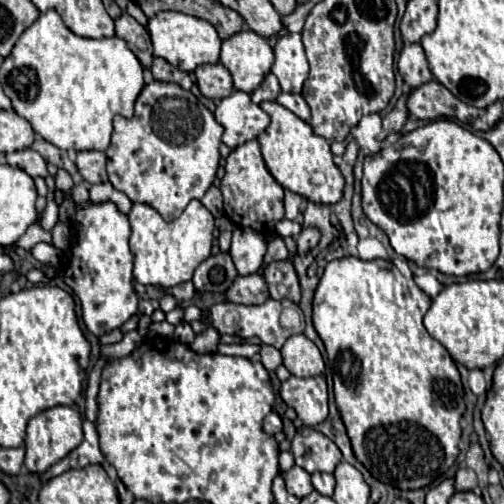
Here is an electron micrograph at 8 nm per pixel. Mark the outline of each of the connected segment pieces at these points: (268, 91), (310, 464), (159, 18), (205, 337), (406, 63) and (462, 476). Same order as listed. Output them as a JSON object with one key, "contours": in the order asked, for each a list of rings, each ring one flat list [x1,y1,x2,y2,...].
{"contours":[[[269,74,269,76,263,80,263,84,251,94,251,98,253,98,255,104,261,104,261,102,265,102,265,100,275,100,275,98,279,96,279,92,281,92,281,86,279,86,275,74]],[[315,428,297,430,291,444,295,464,305,468,309,474,333,472,335,466,341,462,341,452,335,442,317,432]],[[161,12,155,18,149,20,149,34,155,48,155,56,165,58,173,66,185,72,193,72,201,64,217,64,219,60,219,48,221,38,217,36,217,30,211,22,183,14,183,12]],[[210,326,202,334,196,336,191,349,199,354,213,353,217,350,219,340,220,333]],[[405,44,405,48,399,54,397,68,399,68,405,84,409,84,411,88,417,88,417,86,433,80,433,74,429,70,421,44]],[[459,468,455,476,455,490,459,492,471,492,477,488,477,476,471,468]]]}

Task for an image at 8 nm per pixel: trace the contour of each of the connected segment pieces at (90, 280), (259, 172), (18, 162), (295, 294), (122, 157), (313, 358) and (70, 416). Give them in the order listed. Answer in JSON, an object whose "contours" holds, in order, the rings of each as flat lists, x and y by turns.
{"contours":[[[89,202,87,208,79,208,79,212,75,216,73,230,75,230,75,240,71,244,71,254,69,254,67,262,65,262,63,280,73,288,73,292,81,300,85,326,95,336,101,336,105,332,111,332,111,330,123,326,133,314,137,314,139,296,133,290,133,274,131,274,133,256,131,256,131,250,129,250,129,220,111,202,105,202,101,206,93,206]],[[249,140,243,146,237,146,227,156,225,164,225,176,221,178,221,192,225,202,225,216,231,216,231,222,235,226,253,228,261,234,271,234,275,230,275,224,283,220,283,188,275,182,275,178,269,174,263,158,261,148,257,140]],[[25,148,25,150,17,150,17,152,11,152,5,156,7,164,13,166,13,168,21,168,25,170,29,176,37,178,47,178,47,162,41,158,39,152,31,150,31,148]],[[291,260,269,262,263,270,263,276,269,284,269,292,273,300,291,300,295,304,301,300,299,278]],[[153,80,137,96,133,118,115,116,113,126,111,144,105,152,107,174,113,188,127,194,131,202,149,204,171,222,193,198,201,200,213,184,223,130,191,90]],[[295,334,287,338,287,342,281,348,281,356,285,368,293,376,307,378,325,372,325,362,319,348,309,338,305,338,305,334]],[[55,406,49,410,43,410,41,414,33,416,27,424,27,436,25,436,25,468,29,472,43,474,47,472,55,462,65,458,73,448,81,444,83,430,81,430,81,414,71,406]]]}

